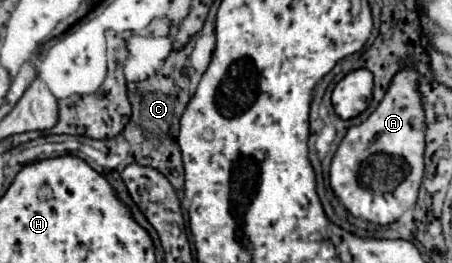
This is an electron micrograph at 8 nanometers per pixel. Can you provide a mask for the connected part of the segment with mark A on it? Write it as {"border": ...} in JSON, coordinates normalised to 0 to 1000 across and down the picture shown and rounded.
{"border":[[[898,251],[872,289],[850,380],[819,449],[770,487],[735,601],[730,715],[783,829],[850,859],[876,844],[920,776],[938,662],[938,487],[925,281],[912,251]]]}

